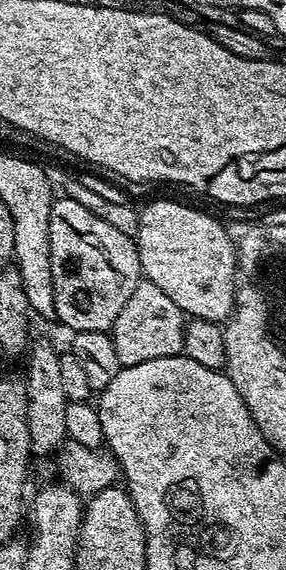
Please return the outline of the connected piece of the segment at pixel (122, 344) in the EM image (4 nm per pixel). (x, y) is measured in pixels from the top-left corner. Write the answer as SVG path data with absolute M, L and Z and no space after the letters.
M142 280L130 292L130 300L118 312L118 320L112 325L111 336L114 340L114 352L118 352L121 367L142 364L146 360L175 358L184 349L184 311L158 288L158 284Z

